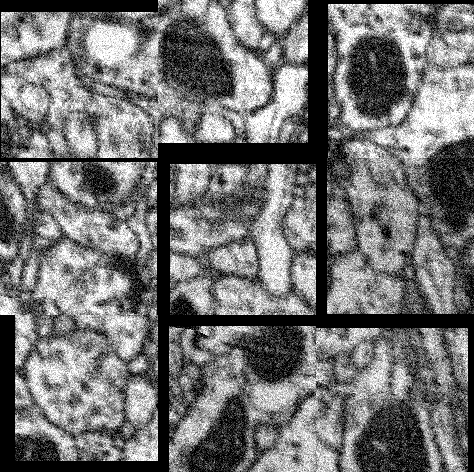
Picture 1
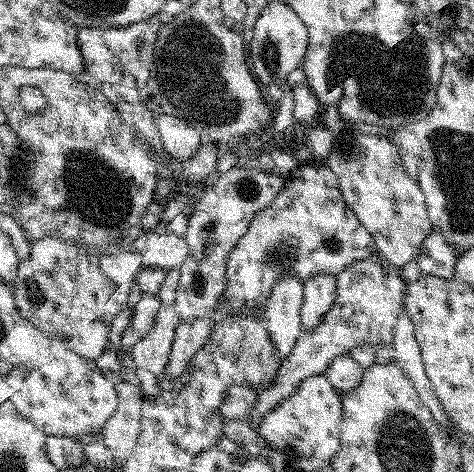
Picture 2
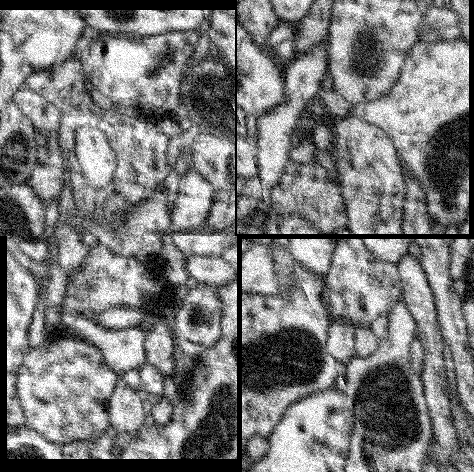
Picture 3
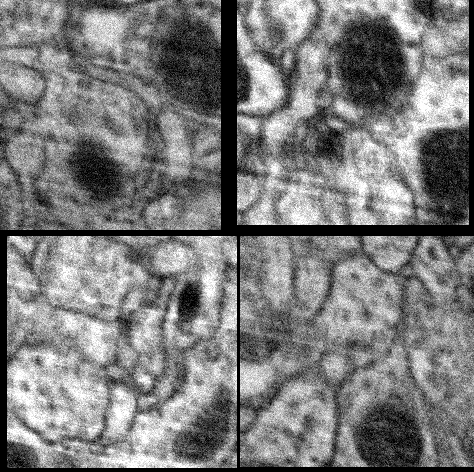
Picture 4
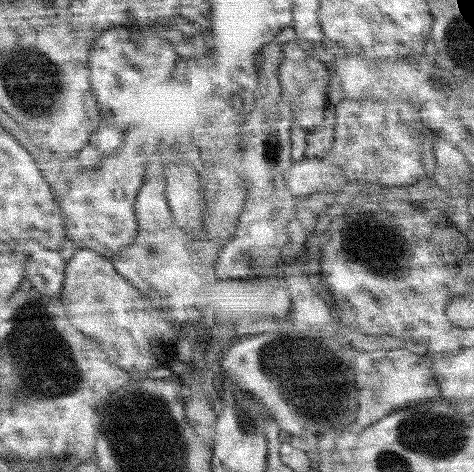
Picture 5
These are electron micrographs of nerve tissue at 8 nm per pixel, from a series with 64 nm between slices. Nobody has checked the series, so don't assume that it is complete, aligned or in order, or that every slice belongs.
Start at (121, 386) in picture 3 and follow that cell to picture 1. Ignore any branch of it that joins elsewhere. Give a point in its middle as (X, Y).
(141, 397)

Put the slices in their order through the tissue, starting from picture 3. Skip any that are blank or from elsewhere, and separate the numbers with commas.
3, 1, 4, 5, 2

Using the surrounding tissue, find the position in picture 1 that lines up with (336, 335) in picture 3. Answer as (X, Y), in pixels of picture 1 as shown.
(319, 361)

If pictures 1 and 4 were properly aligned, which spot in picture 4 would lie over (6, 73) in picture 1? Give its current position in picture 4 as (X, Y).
(1, 57)

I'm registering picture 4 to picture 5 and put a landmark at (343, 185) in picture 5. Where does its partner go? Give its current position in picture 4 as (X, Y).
(132, 241)

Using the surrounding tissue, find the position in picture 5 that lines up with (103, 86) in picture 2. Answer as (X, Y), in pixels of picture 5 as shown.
(398, 346)

